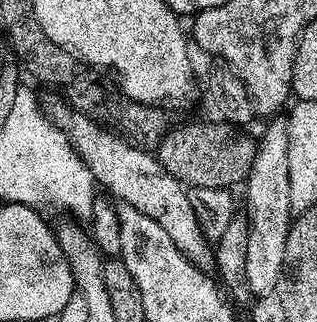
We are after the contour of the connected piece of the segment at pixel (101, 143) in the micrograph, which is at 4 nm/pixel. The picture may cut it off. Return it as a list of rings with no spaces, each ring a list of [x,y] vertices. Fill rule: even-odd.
[[[66,101],[52,104],[48,114],[91,170],[95,184],[102,186],[103,183],[115,200],[132,205],[132,209],[140,209],[144,217],[152,217],[152,221],[172,237],[176,249],[180,249],[195,267],[207,273],[215,270],[215,248],[196,221],[189,190],[159,163],[157,154],[138,148],[109,126],[106,127],[111,132],[101,127],[103,124],[97,118],[75,111]]]

